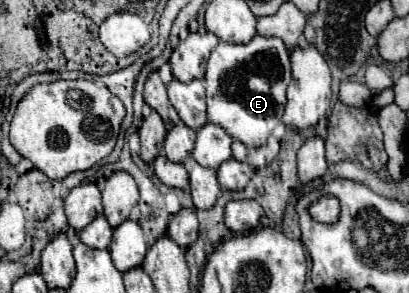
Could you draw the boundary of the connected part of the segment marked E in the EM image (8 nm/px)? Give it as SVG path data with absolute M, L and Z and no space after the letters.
M256 34L248 44L218 42L206 64L208 122L222 126L234 140L246 146L262 146L282 122L286 86L292 80L288 48L274 36Z

